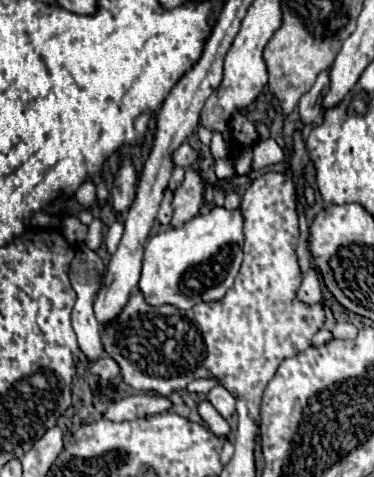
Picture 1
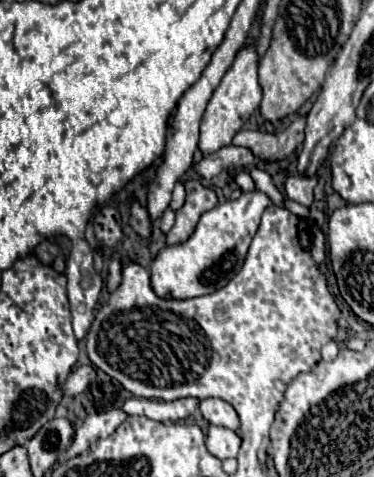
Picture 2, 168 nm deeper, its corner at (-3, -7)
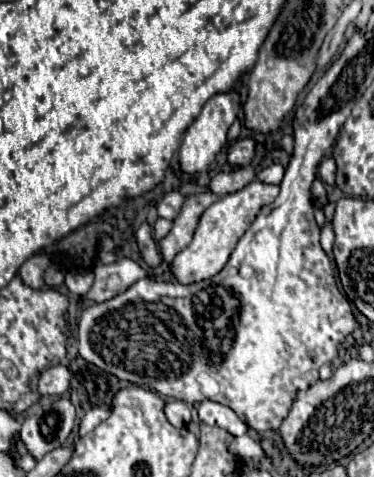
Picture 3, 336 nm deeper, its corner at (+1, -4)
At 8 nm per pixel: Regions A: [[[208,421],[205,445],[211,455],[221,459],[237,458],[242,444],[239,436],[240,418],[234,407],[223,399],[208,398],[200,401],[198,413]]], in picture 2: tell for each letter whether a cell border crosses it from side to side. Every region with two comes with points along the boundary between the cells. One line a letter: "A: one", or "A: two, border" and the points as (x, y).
A: two, border (208, 426), (212, 424), (225, 426), (237, 433)

